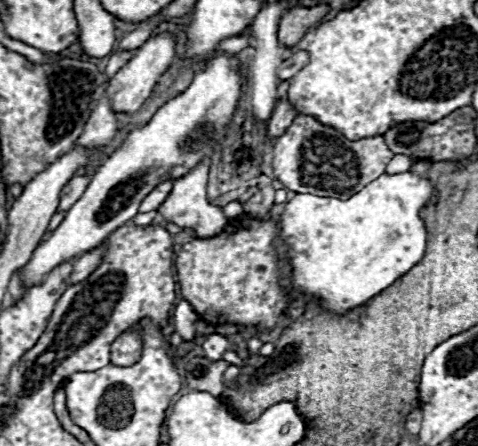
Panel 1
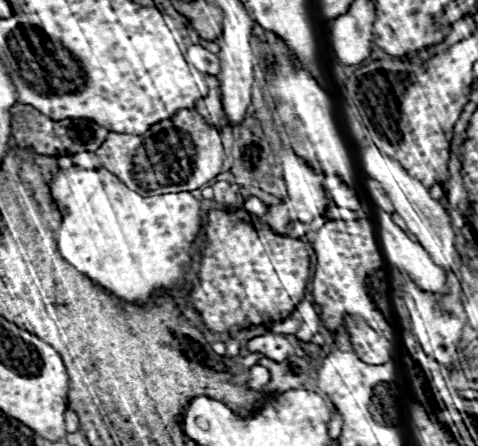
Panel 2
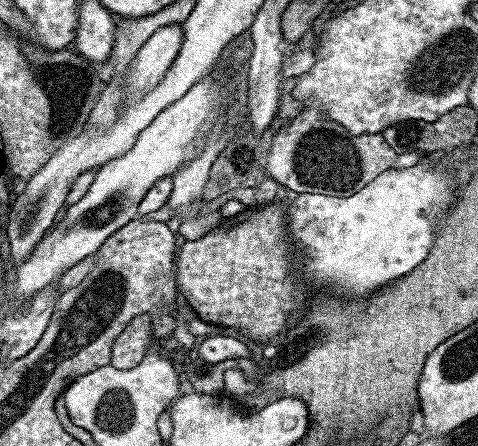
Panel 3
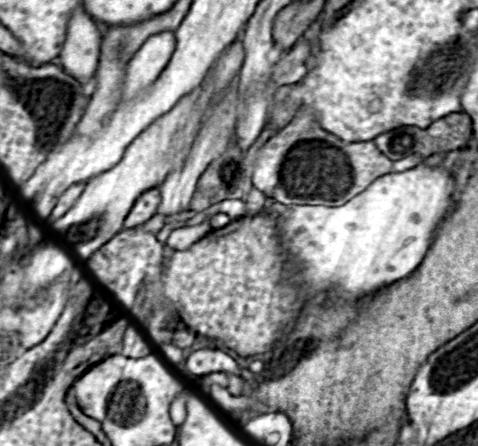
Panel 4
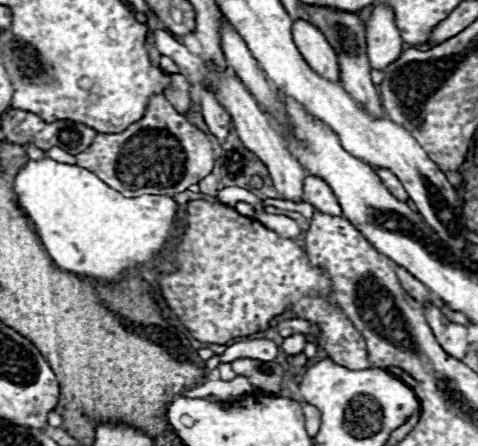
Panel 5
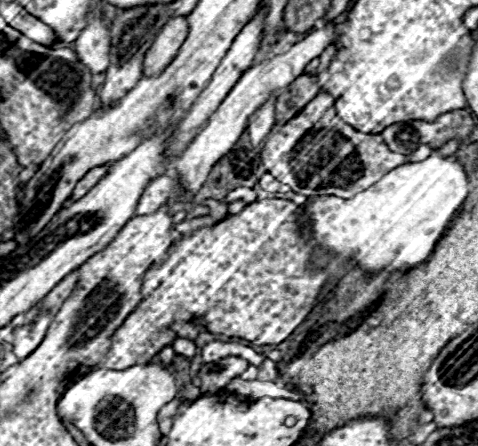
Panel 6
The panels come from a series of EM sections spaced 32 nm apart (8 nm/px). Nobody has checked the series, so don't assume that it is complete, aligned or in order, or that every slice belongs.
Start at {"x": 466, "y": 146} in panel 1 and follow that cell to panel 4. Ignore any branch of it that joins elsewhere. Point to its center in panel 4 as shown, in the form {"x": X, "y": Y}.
{"x": 452, "y": 132}

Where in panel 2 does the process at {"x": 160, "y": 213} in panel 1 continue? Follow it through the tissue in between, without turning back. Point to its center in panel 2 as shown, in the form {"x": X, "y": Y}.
{"x": 303, "y": 202}

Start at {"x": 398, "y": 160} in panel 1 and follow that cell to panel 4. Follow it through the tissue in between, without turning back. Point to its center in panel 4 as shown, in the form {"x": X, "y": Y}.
{"x": 409, "y": 162}

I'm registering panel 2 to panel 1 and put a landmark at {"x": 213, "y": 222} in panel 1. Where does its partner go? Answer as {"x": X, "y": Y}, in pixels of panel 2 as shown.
{"x": 274, "y": 220}

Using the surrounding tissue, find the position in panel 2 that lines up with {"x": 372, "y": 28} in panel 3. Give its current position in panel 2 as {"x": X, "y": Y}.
{"x": 119, "y": 26}

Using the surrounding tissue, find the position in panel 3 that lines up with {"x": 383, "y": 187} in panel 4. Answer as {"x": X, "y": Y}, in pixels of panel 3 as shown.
{"x": 390, "y": 181}

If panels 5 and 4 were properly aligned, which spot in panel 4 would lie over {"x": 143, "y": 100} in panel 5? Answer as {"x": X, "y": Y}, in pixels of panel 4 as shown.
{"x": 323, "y": 110}

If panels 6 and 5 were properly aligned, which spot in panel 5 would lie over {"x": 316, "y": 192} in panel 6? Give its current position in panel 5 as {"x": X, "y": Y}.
{"x": 161, "y": 192}

